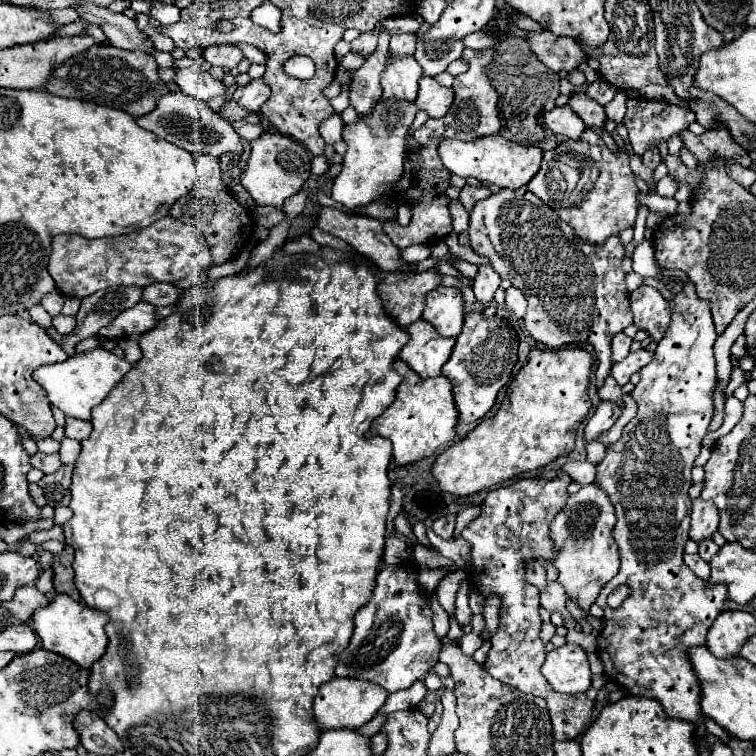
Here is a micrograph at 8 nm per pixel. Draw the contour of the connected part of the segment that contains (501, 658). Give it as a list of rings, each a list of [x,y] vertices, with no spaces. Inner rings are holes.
[[[558,469],[554,479],[532,477],[516,481],[508,487],[492,489],[482,503],[482,513],[460,533],[462,539],[466,539],[472,547],[472,569],[468,577],[474,589],[478,589],[484,597],[500,597],[498,629],[490,637],[492,647],[488,651],[484,667],[494,679],[516,687],[522,693],[542,697],[548,703],[554,739],[558,741],[574,739],[590,725],[594,701],[588,701],[584,693],[564,695],[554,691],[546,677],[540,673],[546,657],[546,649],[540,639],[540,593],[532,585],[524,585],[524,569],[526,563],[534,559],[552,563],[554,555],[558,555],[558,549],[554,549],[554,541],[550,537],[550,523],[552,517],[558,515],[566,505],[566,487],[570,481],[572,479],[562,469]]]

